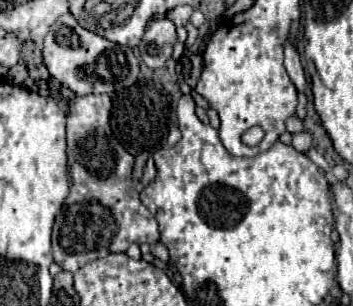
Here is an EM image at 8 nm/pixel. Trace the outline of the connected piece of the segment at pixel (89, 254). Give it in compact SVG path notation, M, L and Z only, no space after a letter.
M89 94L75 98L75 104L69 108L67 116L67 156L69 156L69 176L71 192L61 208L61 214L55 218L51 248L53 258L61 270L75 272L91 260L99 260L107 254L125 252L131 244L155 244L159 242L159 224L153 214L141 204L139 192L131 180L133 156L113 138L109 128L111 114L111 94Z

